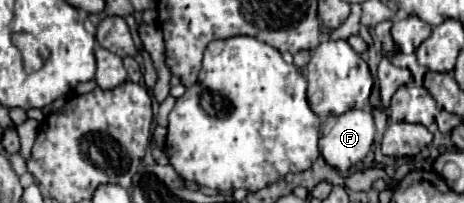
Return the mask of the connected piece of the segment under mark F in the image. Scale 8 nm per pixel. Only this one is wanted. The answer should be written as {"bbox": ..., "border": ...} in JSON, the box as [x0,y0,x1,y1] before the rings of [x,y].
{"bbox":[320,109,374,173],"border":[[[350,109],[338,117],[320,135],[320,153],[330,167],[346,173],[362,161],[374,141],[374,119],[370,111]]]}

